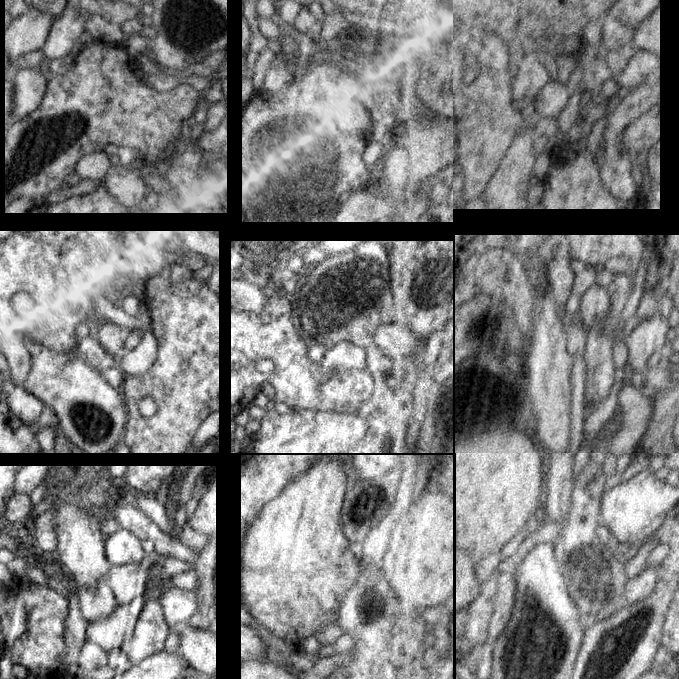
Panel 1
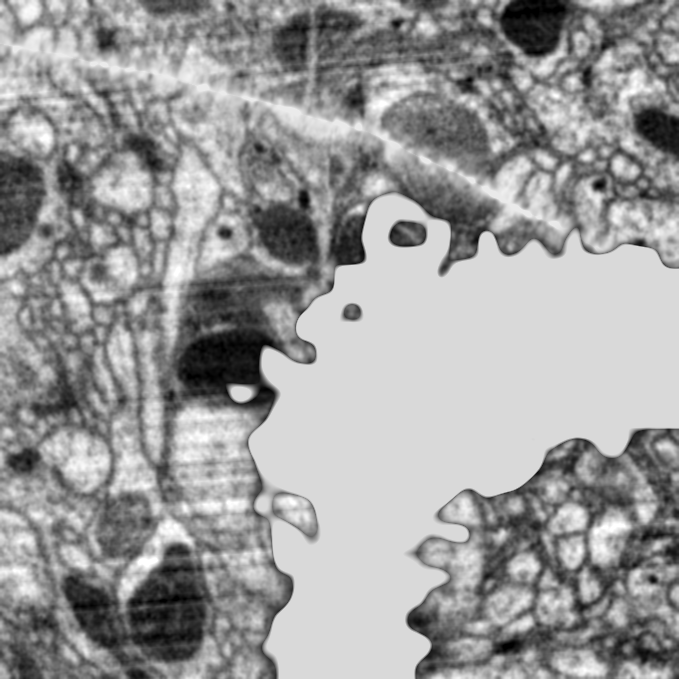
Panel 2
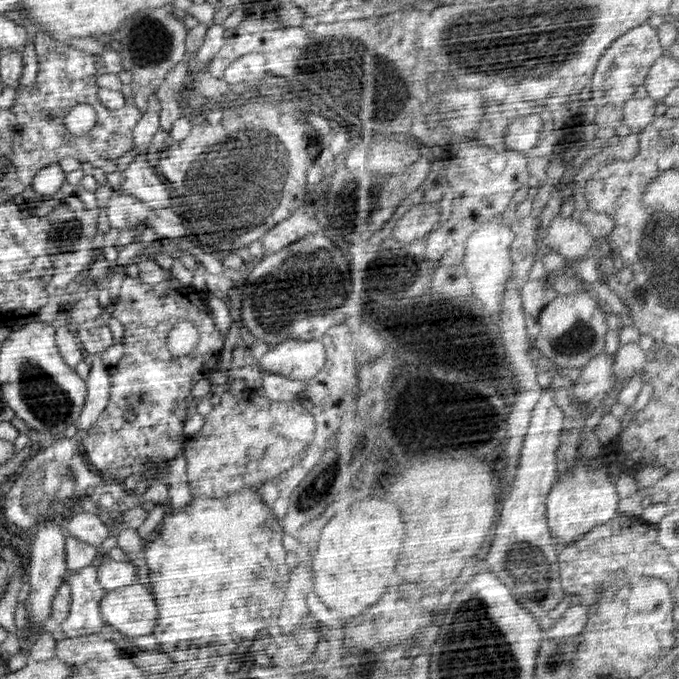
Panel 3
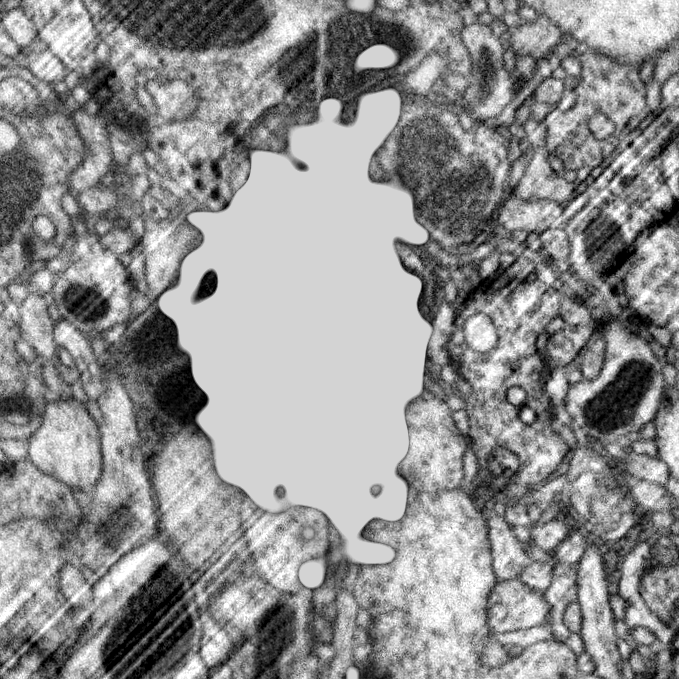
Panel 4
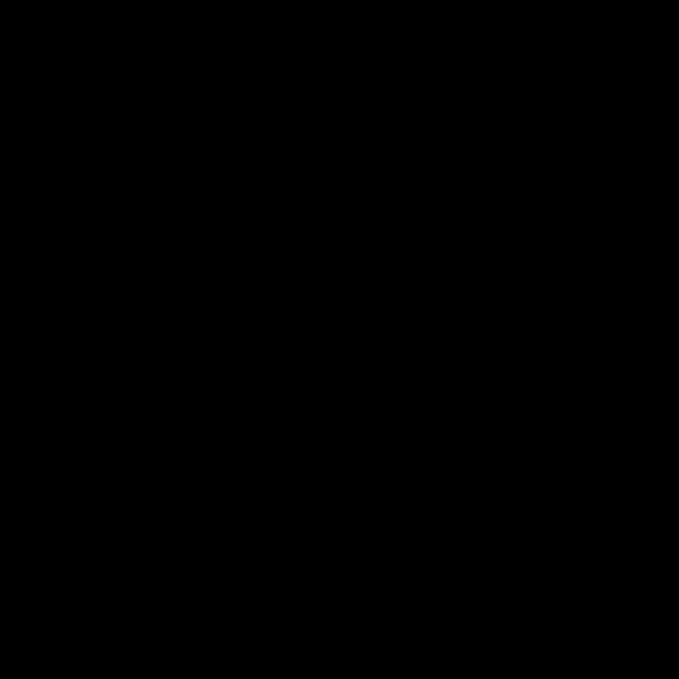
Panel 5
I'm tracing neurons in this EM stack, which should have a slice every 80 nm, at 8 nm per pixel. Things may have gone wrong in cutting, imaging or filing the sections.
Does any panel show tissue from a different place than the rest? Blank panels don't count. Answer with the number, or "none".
none

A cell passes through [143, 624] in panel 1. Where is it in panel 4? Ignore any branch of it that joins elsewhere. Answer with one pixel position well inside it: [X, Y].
[564, 591]

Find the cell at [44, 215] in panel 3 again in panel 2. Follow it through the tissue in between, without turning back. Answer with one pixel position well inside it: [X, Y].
[591, 197]

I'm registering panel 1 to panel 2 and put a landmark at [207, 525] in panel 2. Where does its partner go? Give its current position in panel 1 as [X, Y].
[503, 559]

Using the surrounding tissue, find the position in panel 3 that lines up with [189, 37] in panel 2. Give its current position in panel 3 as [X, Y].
[491, 92]

